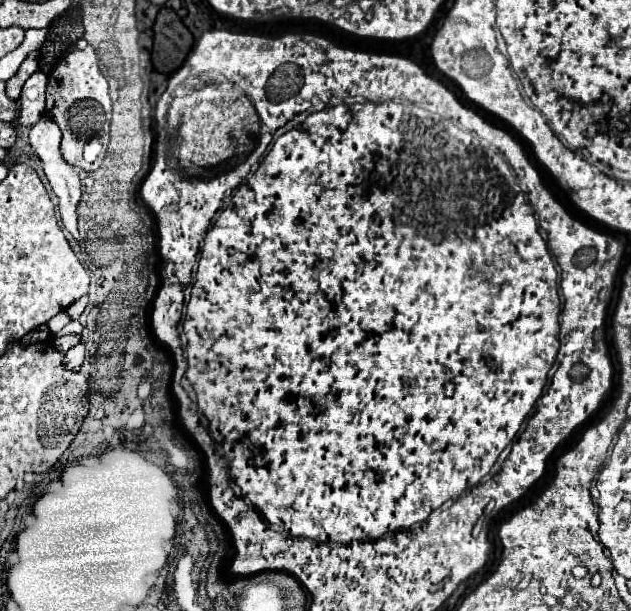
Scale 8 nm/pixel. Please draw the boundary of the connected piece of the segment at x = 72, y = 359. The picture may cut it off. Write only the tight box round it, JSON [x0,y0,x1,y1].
[65,344,87,370]

